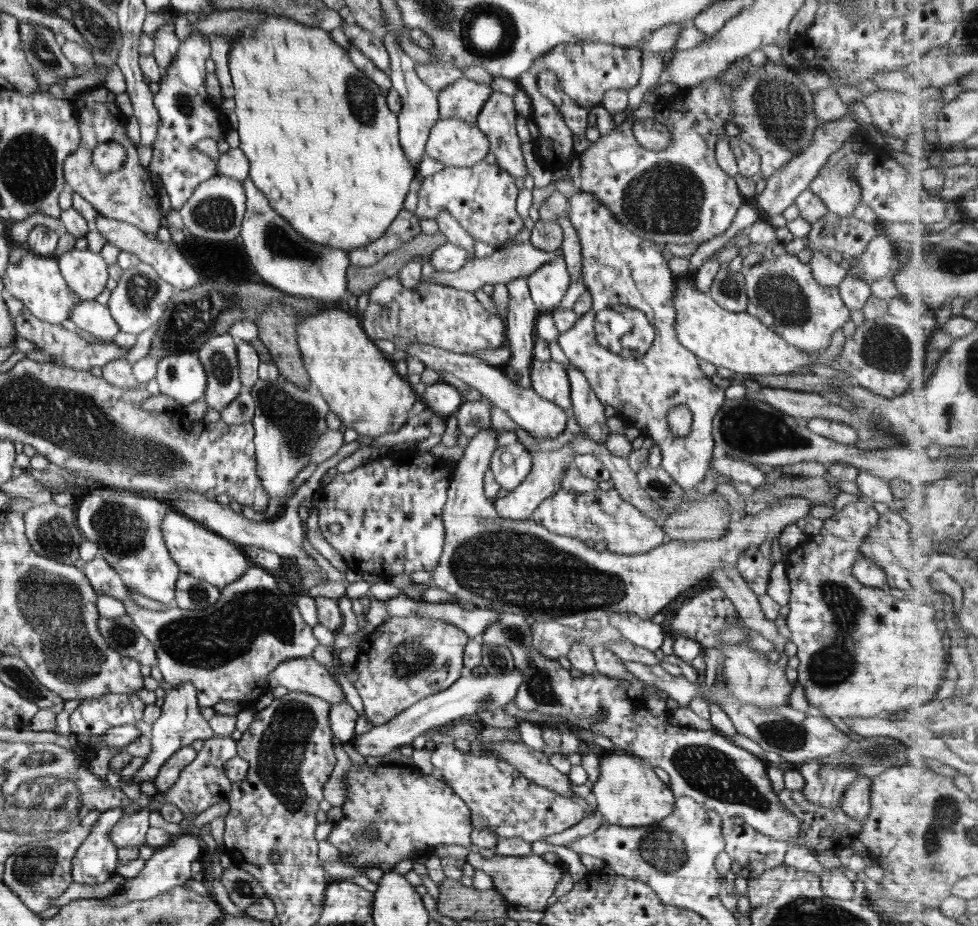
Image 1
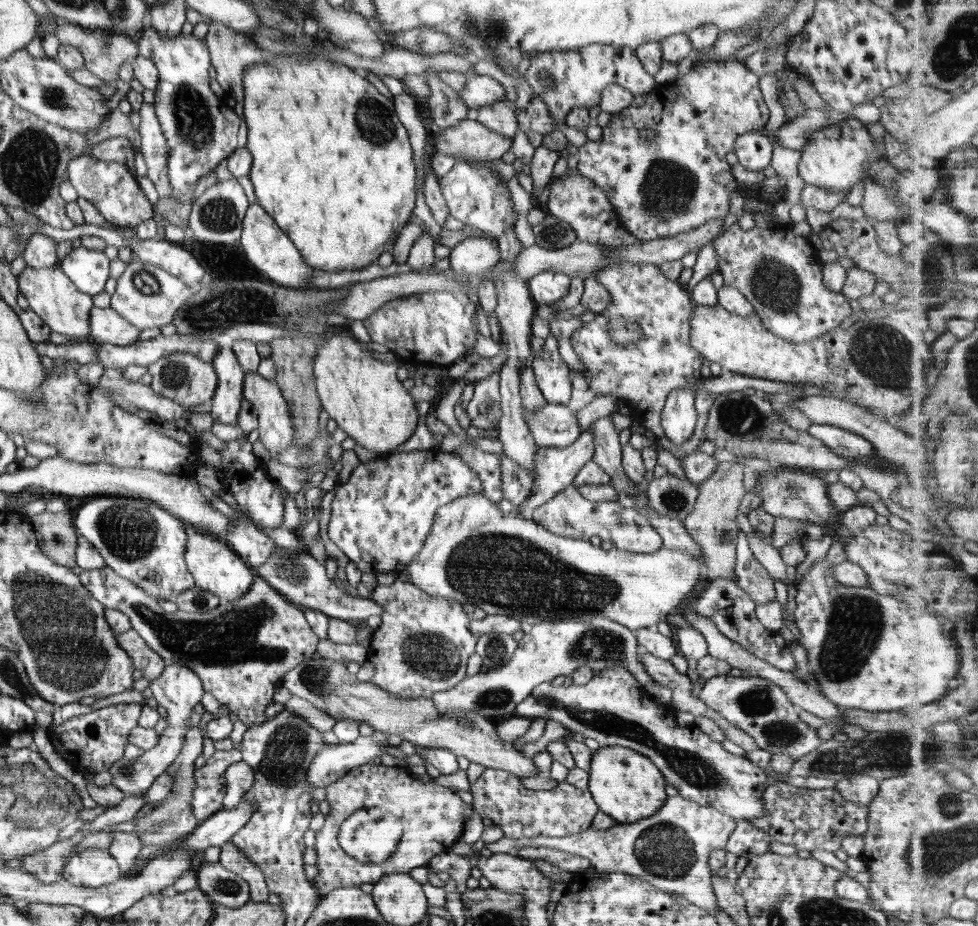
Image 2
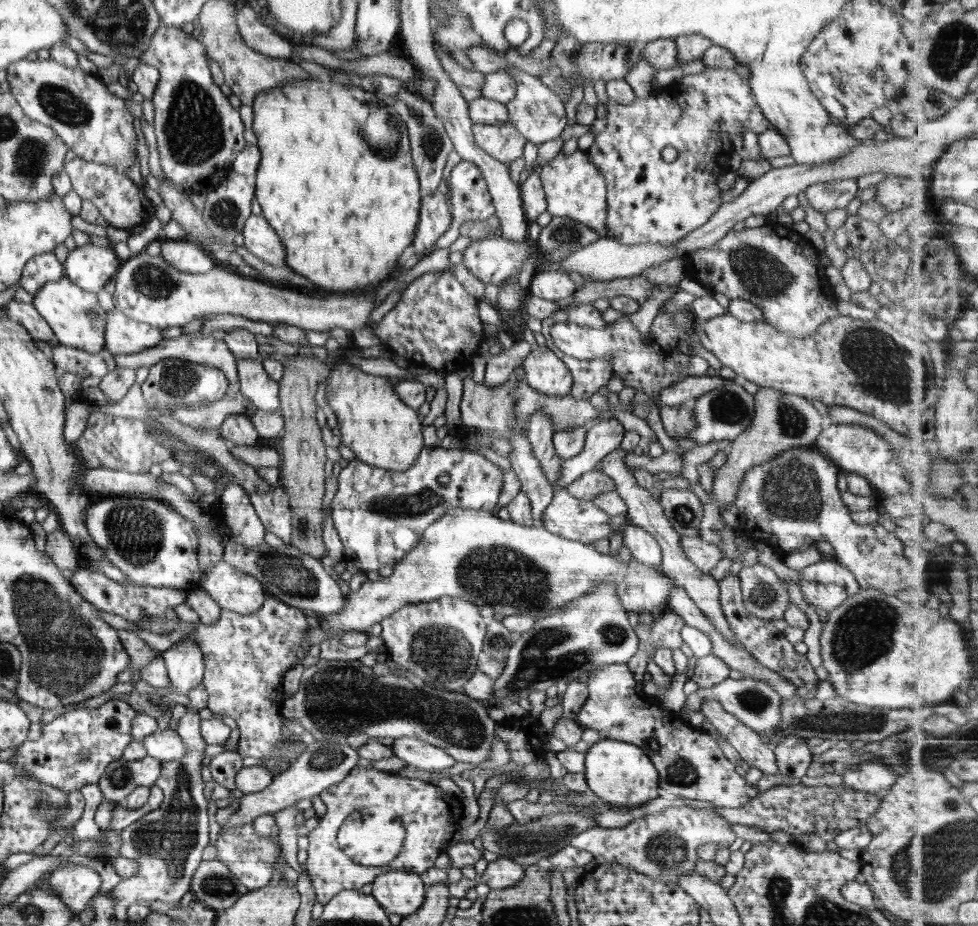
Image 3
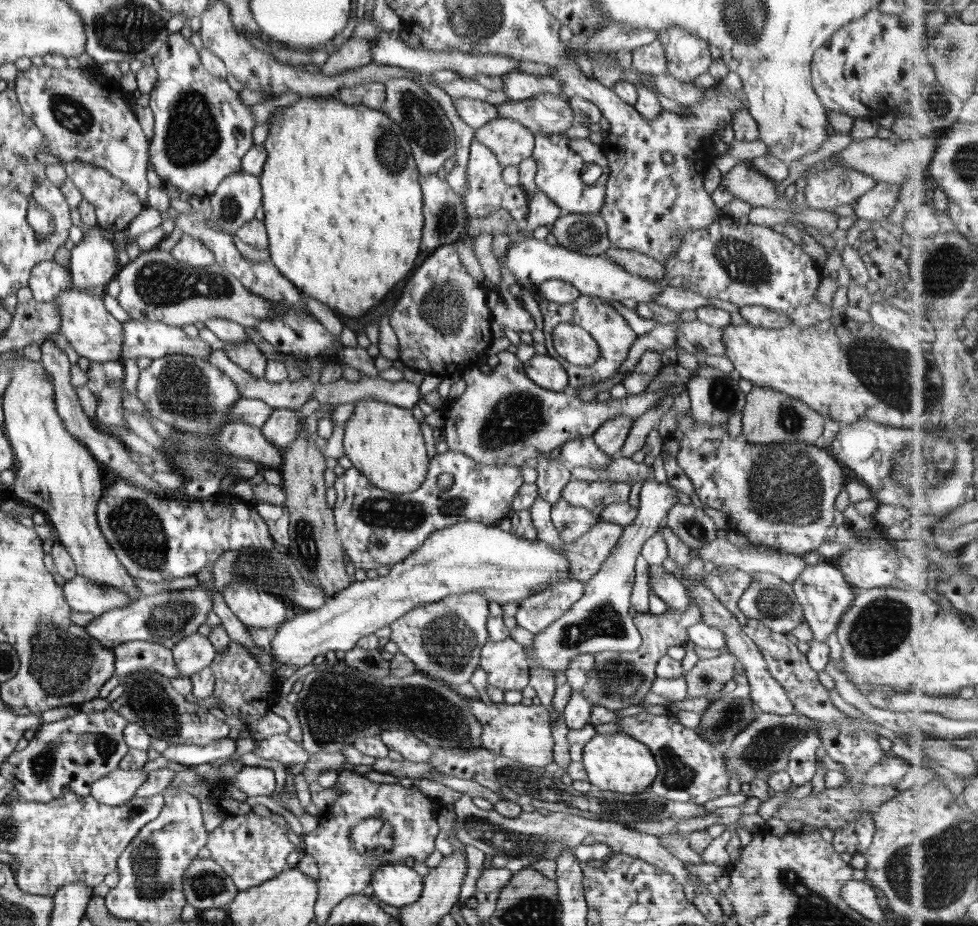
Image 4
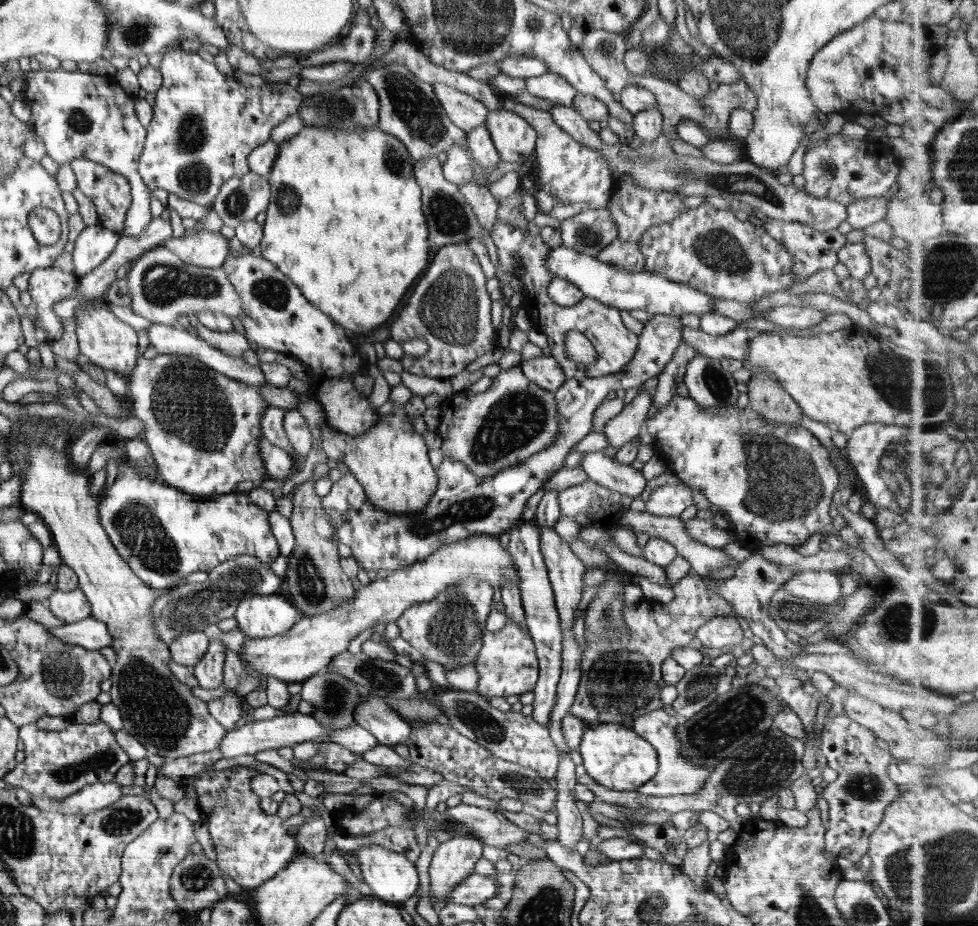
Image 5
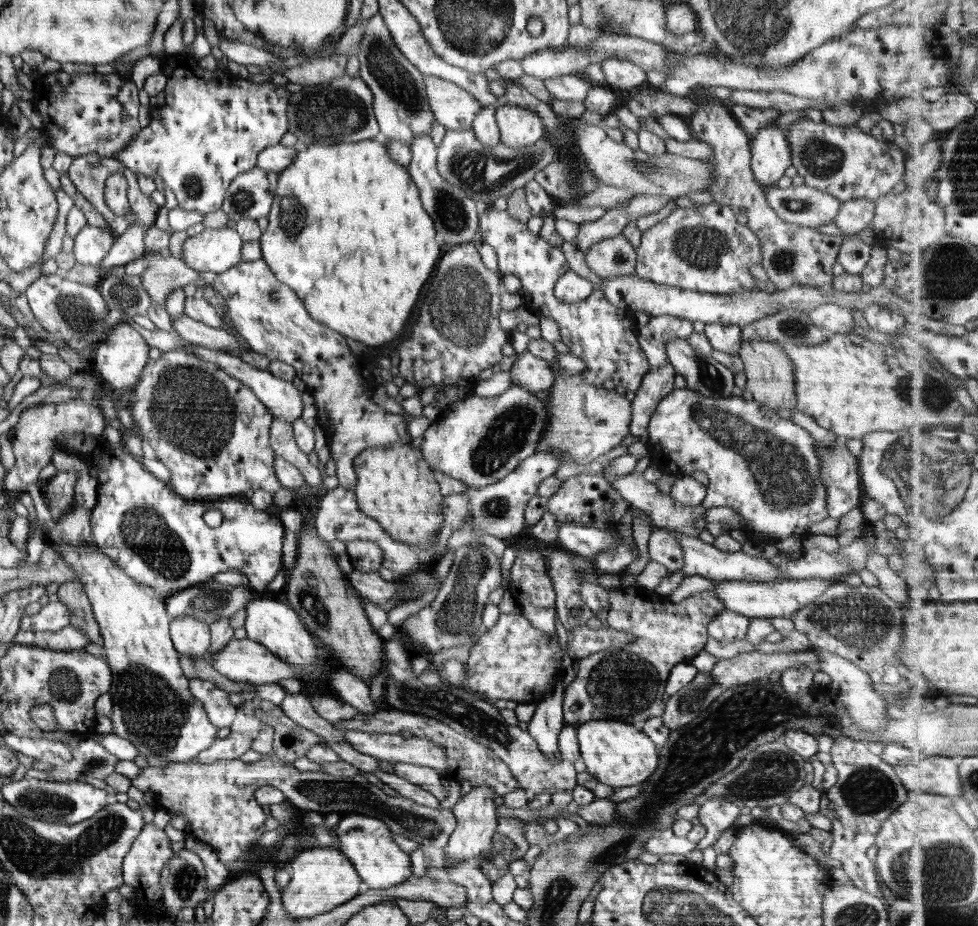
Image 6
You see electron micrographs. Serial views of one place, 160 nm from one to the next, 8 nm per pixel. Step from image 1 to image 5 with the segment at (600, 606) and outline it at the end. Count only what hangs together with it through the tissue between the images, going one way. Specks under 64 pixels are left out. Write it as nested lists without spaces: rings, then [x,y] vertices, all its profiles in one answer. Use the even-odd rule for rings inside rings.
[[[470,535],[462,540],[441,546],[435,550],[429,557],[416,561],[410,566],[399,568],[389,572],[388,576],[383,580],[372,581],[367,586],[361,586],[355,589],[354,596],[349,603],[342,603],[333,609],[327,610],[326,614],[318,614],[318,616],[303,615],[298,622],[294,624],[292,630],[288,630],[282,636],[274,636],[274,638],[250,639],[245,638],[245,642],[241,648],[241,654],[238,655],[240,662],[246,662],[250,668],[260,674],[261,677],[278,678],[282,682],[303,683],[312,676],[326,670],[326,666],[332,662],[334,656],[347,651],[348,646],[354,638],[358,637],[361,632],[385,626],[389,622],[398,620],[408,608],[418,604],[419,602],[430,602],[434,600],[445,588],[453,584],[462,583],[469,578],[477,578],[489,582],[493,588],[501,588],[505,580],[509,580],[518,586],[519,574],[514,564],[513,556],[510,551],[500,543],[497,535]]]

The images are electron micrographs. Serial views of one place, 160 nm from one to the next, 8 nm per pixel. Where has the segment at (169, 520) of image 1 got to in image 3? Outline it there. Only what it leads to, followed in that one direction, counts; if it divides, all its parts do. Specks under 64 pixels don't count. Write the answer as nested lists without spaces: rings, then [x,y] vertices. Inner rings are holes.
[[[223,558],[210,565],[201,582],[221,609],[233,610],[246,616],[262,608],[266,590],[253,576],[242,572]]]

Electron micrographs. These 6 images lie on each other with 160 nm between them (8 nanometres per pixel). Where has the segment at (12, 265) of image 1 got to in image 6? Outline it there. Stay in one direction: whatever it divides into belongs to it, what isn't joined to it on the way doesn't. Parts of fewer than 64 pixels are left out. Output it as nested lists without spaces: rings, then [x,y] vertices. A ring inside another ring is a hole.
[[[115,321],[112,327],[94,350],[92,361],[94,371],[100,373],[104,382],[108,382],[112,388],[132,388],[140,378],[142,369],[150,360],[148,357],[149,344],[144,340],[144,337],[136,331],[128,323]]]

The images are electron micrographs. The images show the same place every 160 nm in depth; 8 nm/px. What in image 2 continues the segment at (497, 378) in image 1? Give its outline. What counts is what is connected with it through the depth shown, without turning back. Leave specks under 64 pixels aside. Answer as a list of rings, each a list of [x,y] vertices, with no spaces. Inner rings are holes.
[[[546,403],[543,409],[524,409],[524,421],[539,447],[565,447],[574,444],[580,436],[581,425],[573,407]]]

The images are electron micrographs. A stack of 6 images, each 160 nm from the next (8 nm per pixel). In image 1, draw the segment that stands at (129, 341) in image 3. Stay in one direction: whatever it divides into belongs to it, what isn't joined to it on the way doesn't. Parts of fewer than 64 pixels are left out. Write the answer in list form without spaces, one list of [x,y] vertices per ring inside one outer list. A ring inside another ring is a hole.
[[[95,300],[80,301],[73,306],[69,320],[74,329],[86,330],[108,343],[113,342],[114,336],[120,331],[107,305]]]

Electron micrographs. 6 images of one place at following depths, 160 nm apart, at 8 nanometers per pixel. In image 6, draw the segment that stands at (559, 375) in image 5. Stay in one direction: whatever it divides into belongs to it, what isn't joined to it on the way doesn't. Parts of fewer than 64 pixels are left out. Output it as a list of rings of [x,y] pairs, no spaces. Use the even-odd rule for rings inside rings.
[[[525,350],[509,370],[511,384],[532,392],[549,390],[555,384],[555,372],[547,360],[535,357]]]

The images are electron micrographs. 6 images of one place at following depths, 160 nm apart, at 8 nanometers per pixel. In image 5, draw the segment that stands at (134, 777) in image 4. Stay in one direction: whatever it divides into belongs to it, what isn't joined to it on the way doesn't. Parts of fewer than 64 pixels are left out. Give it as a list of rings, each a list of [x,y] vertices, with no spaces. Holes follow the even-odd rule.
[[[95,782],[88,784],[76,794],[68,798],[48,798],[47,796],[33,796],[31,806],[43,811],[60,811],[61,813],[91,813],[102,810],[123,797],[121,785],[118,782]]]

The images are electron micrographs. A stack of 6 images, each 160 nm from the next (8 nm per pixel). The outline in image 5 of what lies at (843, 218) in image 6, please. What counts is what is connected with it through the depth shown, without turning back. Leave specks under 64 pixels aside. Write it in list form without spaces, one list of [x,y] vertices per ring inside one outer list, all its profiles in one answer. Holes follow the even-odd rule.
[[[870,197],[856,200],[847,206],[846,222],[854,229],[862,229],[886,217],[887,197]]]

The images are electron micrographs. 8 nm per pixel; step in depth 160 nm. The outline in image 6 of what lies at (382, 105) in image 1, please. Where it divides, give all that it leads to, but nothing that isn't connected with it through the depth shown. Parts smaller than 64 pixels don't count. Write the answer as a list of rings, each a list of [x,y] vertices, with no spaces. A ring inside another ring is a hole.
[[[368,139],[358,143],[342,143],[330,146],[324,146],[318,142],[311,145],[301,145],[297,147],[297,150],[298,154],[296,154],[294,162],[280,173],[278,188],[274,194],[274,204],[272,204],[270,214],[268,214],[270,223],[259,238],[261,258],[266,261],[276,279],[294,290],[294,293],[302,299],[308,314],[316,322],[330,327],[345,337],[359,340],[370,347],[382,346],[382,344],[388,344],[388,342],[400,338],[402,330],[406,330],[406,322],[408,322],[406,318],[410,318],[410,314],[414,314],[414,306],[416,306],[416,300],[422,292],[424,282],[430,278],[432,270],[435,270],[441,257],[439,253],[441,243],[434,222],[422,206],[420,192],[416,184],[407,168],[396,164],[388,156],[388,150],[384,146],[383,139]]]

